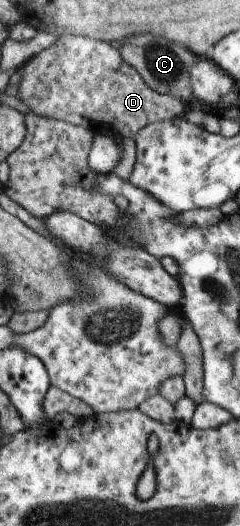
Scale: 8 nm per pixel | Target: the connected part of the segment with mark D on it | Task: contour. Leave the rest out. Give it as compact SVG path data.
M82 35L58 37L57 43L32 57L18 70L22 73L22 79L17 97L26 107L30 107L32 114L82 126L91 130L94 135L134 138L141 128L160 121L183 117L189 109L182 99L153 91L144 82L140 73L126 63L120 57L120 51L114 49L110 43Z

